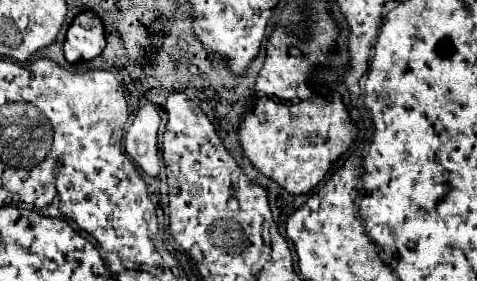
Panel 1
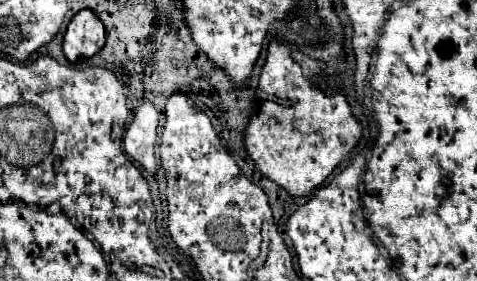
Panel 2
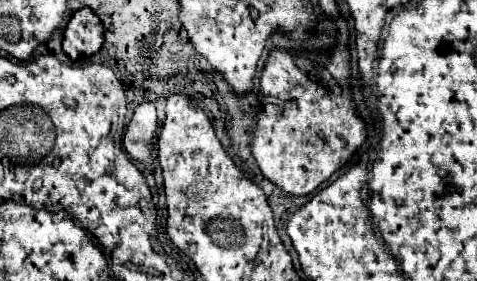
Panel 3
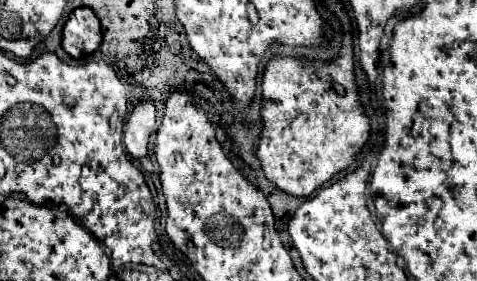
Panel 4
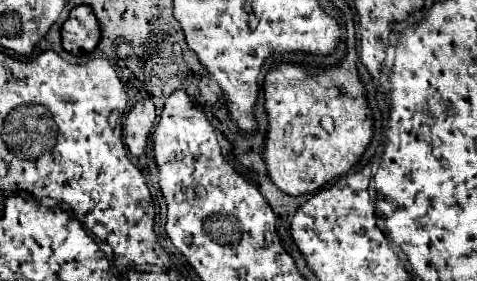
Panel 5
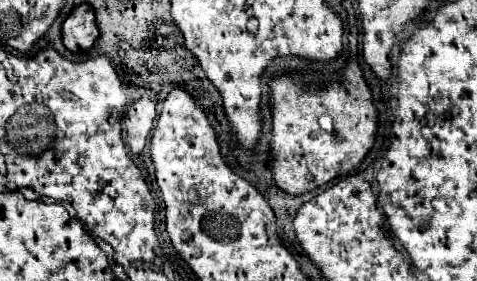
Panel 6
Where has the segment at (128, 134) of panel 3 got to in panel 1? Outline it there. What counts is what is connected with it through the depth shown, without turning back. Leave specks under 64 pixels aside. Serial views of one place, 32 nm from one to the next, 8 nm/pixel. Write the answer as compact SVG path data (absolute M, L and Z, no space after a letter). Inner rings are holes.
M144 104L140 106L132 126L124 136L124 148L128 156L142 168L144 174L152 178L160 174L158 128L160 128L158 110L152 104Z

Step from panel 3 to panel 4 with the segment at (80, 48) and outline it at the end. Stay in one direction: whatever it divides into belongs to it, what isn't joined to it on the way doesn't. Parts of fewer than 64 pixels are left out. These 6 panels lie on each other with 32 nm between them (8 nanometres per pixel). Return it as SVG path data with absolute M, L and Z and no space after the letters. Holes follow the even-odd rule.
M76 8L62 32L62 48L72 58L84 58L96 52L102 44L102 26L90 8Z

